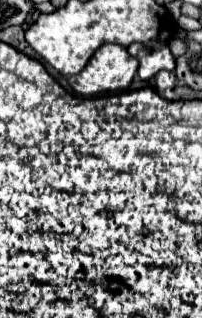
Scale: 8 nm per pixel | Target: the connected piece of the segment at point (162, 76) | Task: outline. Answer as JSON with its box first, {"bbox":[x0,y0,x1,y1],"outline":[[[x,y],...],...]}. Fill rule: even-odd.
{"bbox":[154,70,176,92],"outline":[[[162,70],[154,76],[154,82],[156,82],[156,90],[164,92],[166,88],[174,88],[176,86],[176,75],[174,71]]]}

